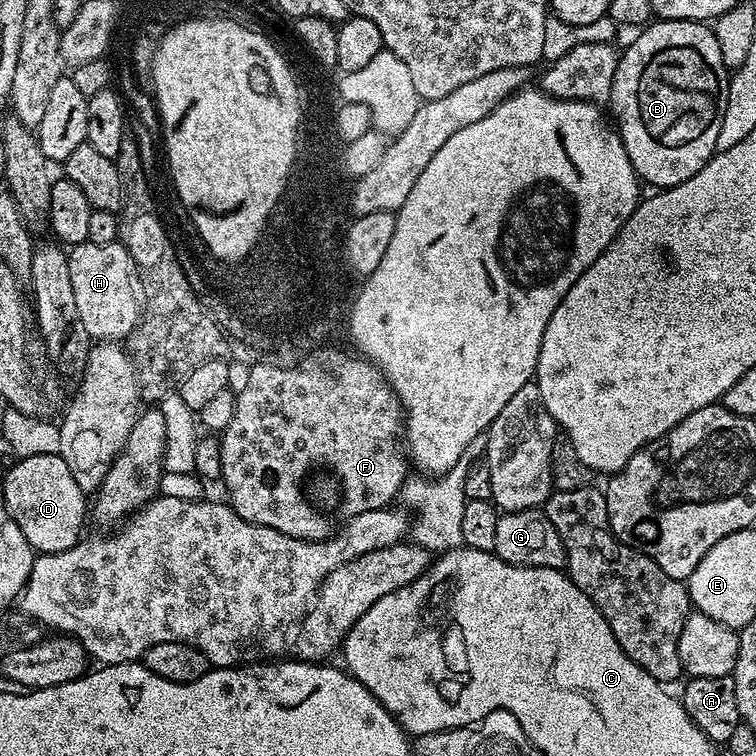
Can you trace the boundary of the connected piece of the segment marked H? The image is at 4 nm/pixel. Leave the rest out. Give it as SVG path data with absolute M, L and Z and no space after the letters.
M85 242L75 245L68 252L68 265L70 266L70 282L74 286L74 299L78 301L78 314L82 314L82 322L86 325L88 335L96 342L123 341L129 336L128 328L131 327L132 307L138 300L138 292L134 287L134 265L123 243L98 246Z

